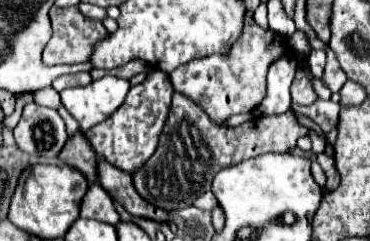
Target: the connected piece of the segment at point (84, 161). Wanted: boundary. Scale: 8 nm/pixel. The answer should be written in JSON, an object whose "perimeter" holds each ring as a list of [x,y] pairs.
{"perimeter":[[[78,130],[74,136],[70,136],[70,140],[64,144],[58,158],[76,166],[80,172],[84,172],[90,184],[96,182],[96,154],[92,152],[92,144],[88,144],[88,140],[84,140],[82,130]]]}

